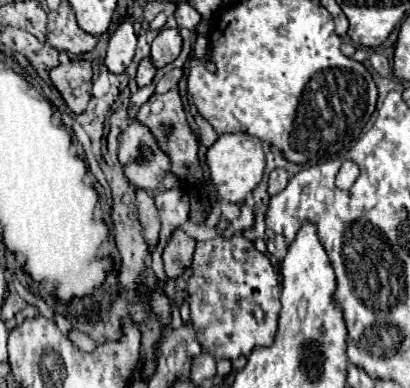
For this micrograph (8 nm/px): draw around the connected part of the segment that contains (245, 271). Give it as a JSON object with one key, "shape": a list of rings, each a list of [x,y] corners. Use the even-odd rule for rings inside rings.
{"shape":[[[216,235],[210,241],[198,243],[194,261],[190,265],[190,279],[186,287],[186,301],[190,305],[190,319],[196,331],[196,339],[202,345],[202,351],[210,353],[214,359],[238,359],[240,355],[248,357],[256,347],[272,345],[278,331],[278,313],[280,313],[280,283],[268,261],[260,251],[256,251],[254,243],[244,235],[234,235],[232,239],[224,239]]]}

